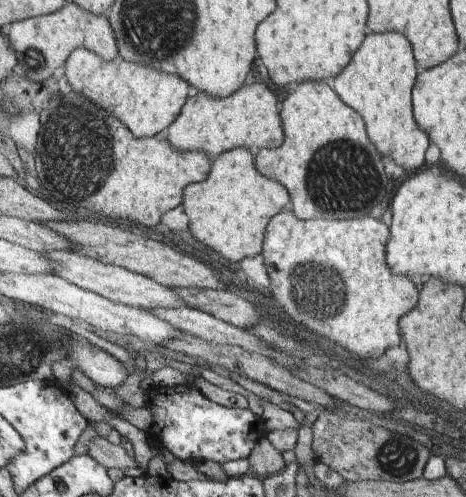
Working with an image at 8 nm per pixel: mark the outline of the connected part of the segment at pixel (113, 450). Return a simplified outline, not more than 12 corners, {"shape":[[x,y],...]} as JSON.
{"shape":[[98,435],[87,443],[87,454],[107,469],[137,466],[122,444]]}

